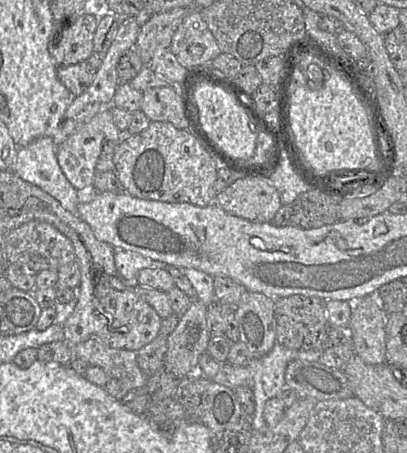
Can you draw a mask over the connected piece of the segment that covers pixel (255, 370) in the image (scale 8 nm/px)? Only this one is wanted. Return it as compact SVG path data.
M277 342L263 357L251 358L246 363L253 377L252 391L255 398L255 411L252 415L252 427L255 430L266 429L263 417L265 403L278 397L285 383L285 370L292 360L319 362L320 351L291 350Z

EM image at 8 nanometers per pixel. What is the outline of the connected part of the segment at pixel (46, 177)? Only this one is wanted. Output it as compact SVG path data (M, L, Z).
M50 136L37 138L27 146L18 147L11 171L51 195L67 211L77 214L85 191L76 190L62 172L57 148Z

